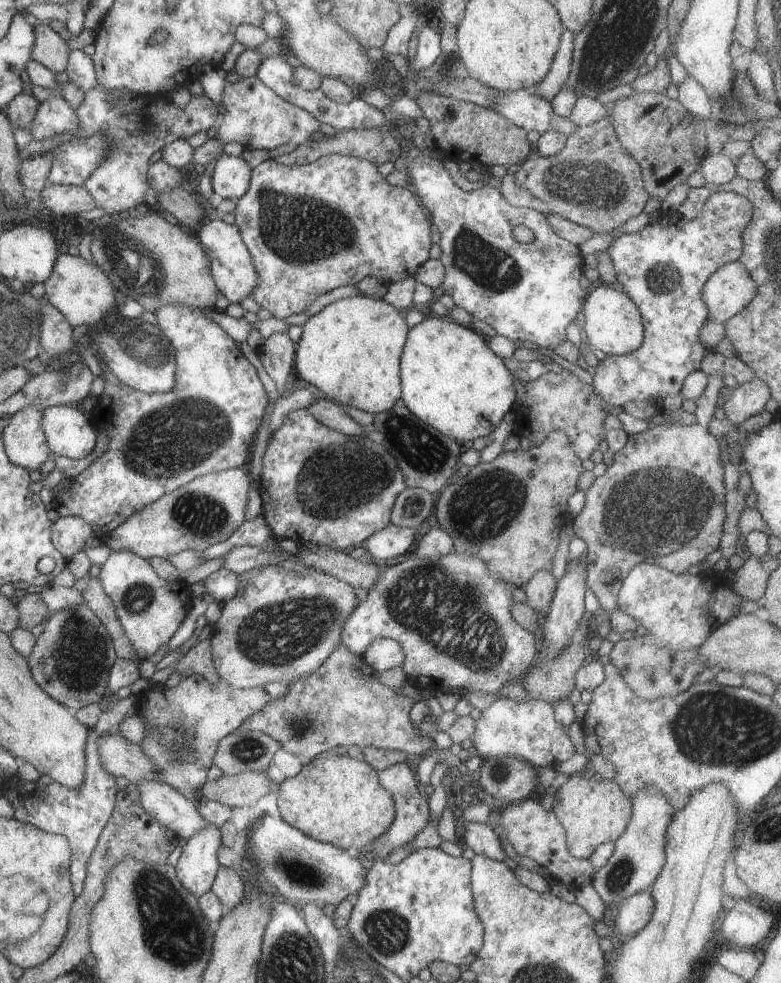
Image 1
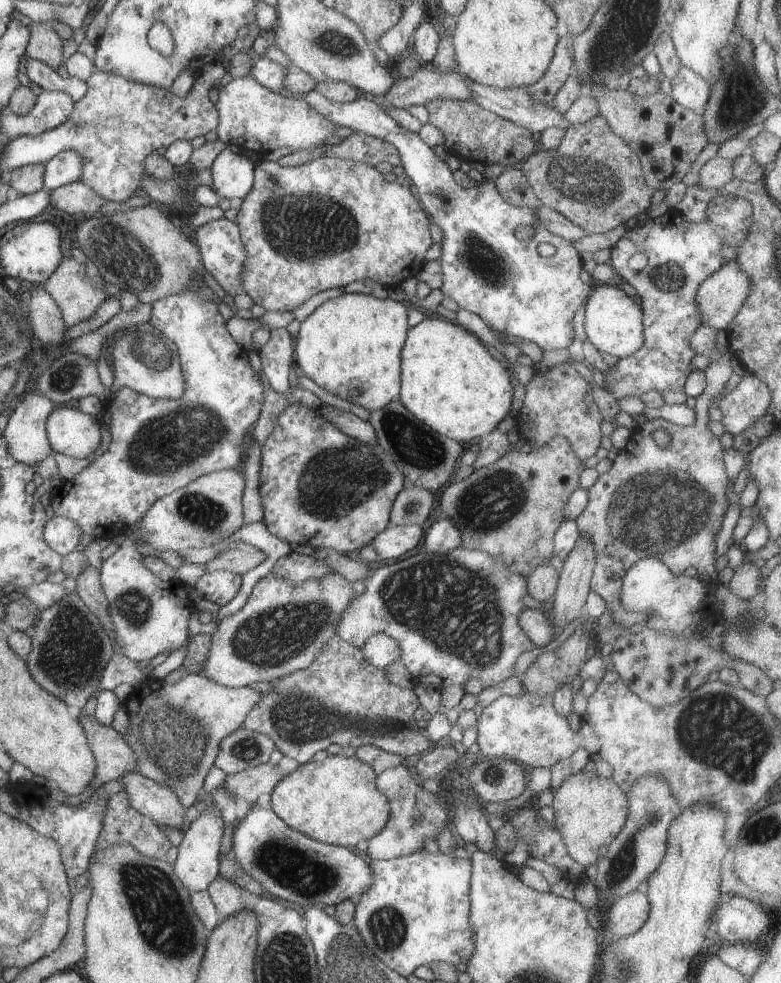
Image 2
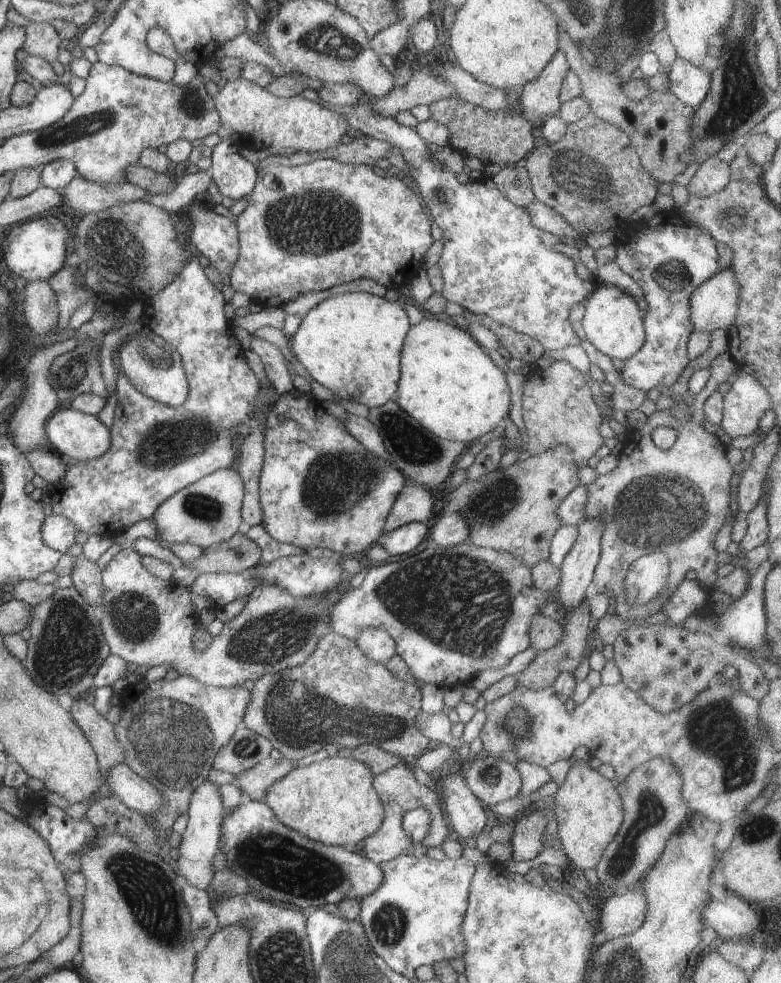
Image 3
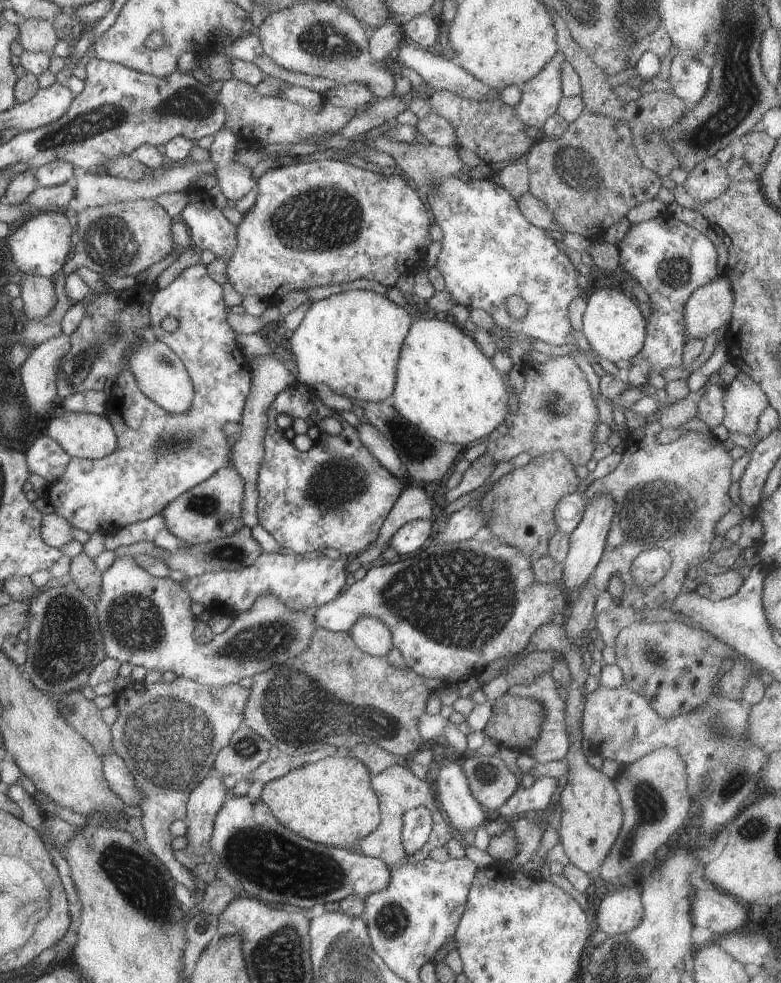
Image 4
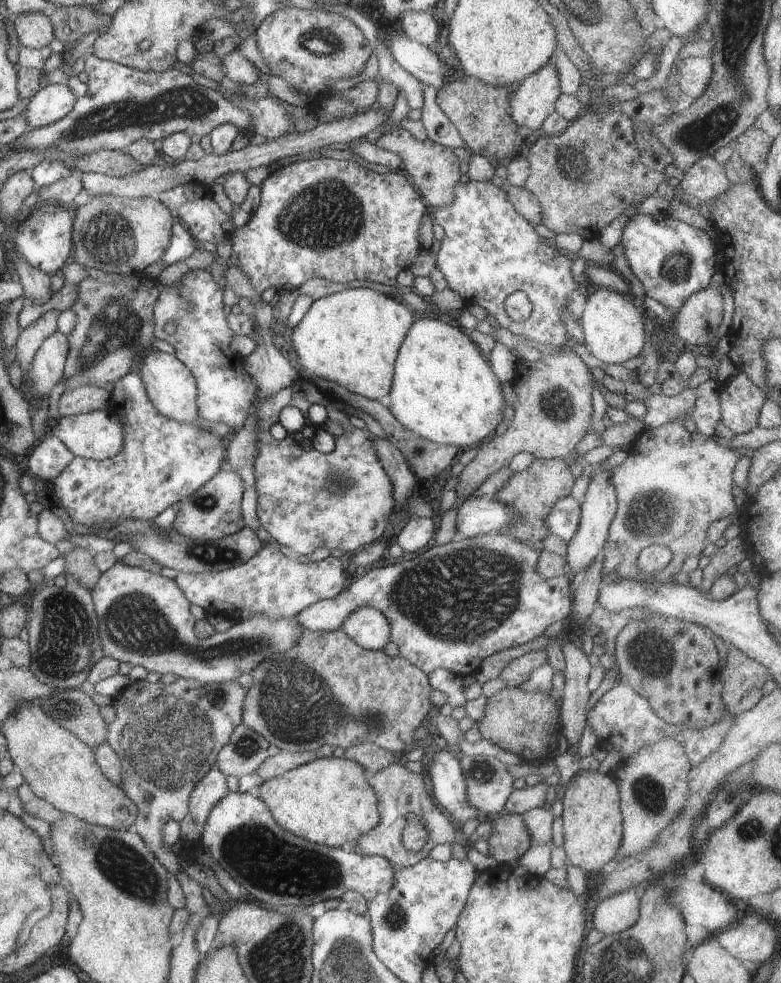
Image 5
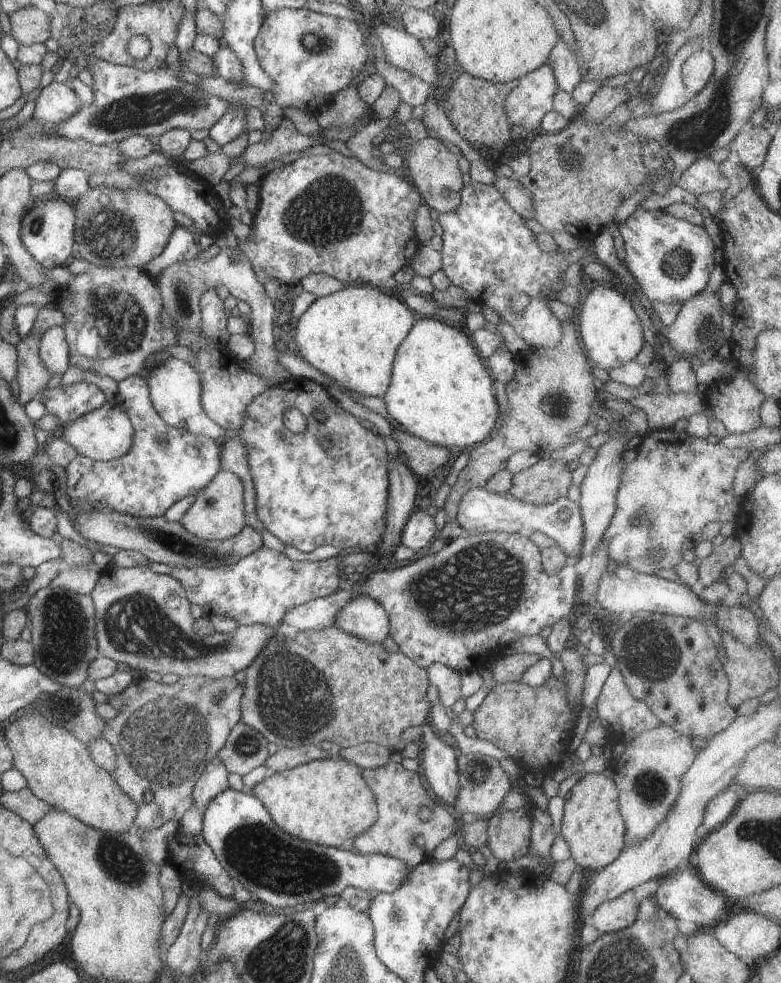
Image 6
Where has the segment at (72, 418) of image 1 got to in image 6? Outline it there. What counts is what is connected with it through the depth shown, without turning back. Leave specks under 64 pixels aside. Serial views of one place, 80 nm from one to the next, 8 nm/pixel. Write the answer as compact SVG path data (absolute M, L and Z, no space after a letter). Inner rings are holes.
M110 401L96 411L86 413L68 423L58 433L73 449L76 449L78 455L95 461L109 461L124 456L130 450L135 432L128 415Z

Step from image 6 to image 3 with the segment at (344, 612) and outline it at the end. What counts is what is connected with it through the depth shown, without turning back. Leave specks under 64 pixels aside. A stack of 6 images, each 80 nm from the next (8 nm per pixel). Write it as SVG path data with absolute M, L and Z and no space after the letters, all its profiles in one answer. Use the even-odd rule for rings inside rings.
M368 627L360 633L356 642L371 661L384 666L397 653L394 639L382 629Z

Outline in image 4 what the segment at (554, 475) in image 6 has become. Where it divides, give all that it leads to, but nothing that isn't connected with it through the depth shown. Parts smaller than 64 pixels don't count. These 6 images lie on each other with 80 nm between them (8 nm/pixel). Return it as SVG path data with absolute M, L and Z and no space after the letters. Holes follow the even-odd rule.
M562 451L549 452L533 459L523 467L516 467L508 474L494 481L482 494L470 501L471 505L480 512L485 513L489 519L485 526L490 528L488 540L497 539L500 543L514 547L526 557L532 559L532 562L549 554L550 539L559 531L555 519L555 508L561 502L561 498L578 490L580 482L579 476L575 472L575 466L569 459L569 456Z

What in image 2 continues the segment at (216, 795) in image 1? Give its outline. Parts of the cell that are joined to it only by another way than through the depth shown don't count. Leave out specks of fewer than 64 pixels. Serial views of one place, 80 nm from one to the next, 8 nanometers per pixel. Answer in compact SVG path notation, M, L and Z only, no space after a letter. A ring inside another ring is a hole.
M264 763L254 768L240 771L235 775L227 775L222 786L235 799L245 798L250 805L256 805L256 800L262 794L271 794L277 782L284 778L278 765Z

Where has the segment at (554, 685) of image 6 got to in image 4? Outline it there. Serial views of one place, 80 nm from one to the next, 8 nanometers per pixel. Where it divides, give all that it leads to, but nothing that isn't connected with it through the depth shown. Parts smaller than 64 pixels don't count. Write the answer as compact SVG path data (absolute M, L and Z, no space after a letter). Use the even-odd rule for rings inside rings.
M508 693L493 703L493 713L483 732L500 746L524 752L536 743L545 717L543 704Z

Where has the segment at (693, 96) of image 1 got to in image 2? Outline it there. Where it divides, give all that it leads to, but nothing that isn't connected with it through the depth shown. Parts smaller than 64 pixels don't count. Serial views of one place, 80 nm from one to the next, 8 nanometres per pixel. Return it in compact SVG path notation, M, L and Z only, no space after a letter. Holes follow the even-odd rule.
M681 66L676 76L671 80L673 99L688 110L702 115L708 104L711 93L710 82L692 69Z

